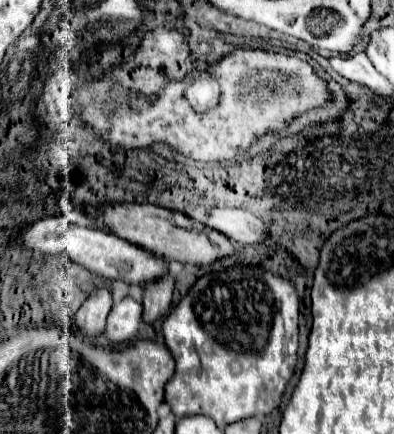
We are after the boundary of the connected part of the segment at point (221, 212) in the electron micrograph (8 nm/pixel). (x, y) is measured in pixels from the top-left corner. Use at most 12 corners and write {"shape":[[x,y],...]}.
{"shape":[[212,209],[208,225],[240,245],[270,237],[268,223],[242,209]]}

